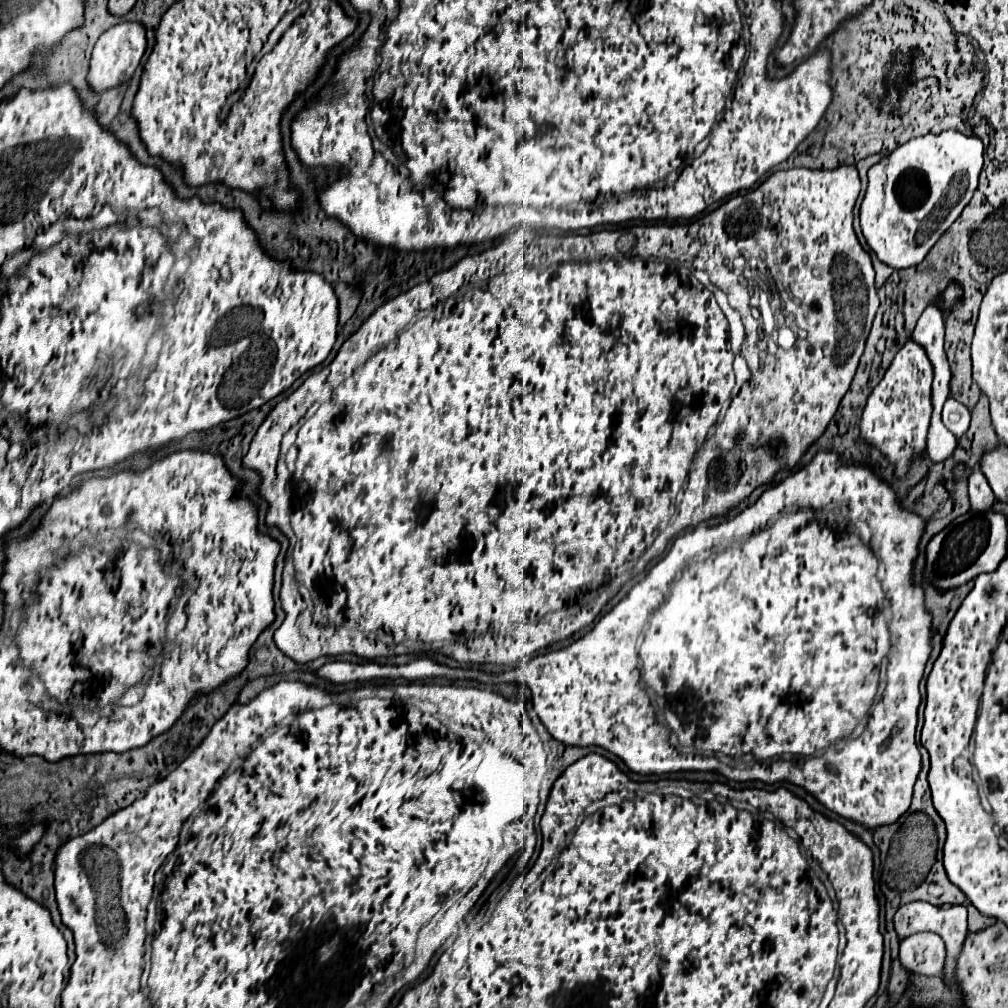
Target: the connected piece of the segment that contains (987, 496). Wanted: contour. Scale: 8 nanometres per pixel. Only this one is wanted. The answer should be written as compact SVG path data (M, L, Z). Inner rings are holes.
M969 480L969 500L973 510L989 510L995 502L995 496L987 484L987 480Z

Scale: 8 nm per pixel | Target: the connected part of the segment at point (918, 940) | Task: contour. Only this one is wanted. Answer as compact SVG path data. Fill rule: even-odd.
M917 932L901 940L899 960L913 974L939 976L945 964L945 942L937 932Z

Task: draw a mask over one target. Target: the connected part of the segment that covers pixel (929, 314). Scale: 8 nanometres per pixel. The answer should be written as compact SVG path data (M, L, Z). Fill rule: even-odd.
M929 304L917 326L913 332L913 340L921 346L925 346L927 356L933 364L935 370L935 382L949 382L951 380L951 368L949 368L949 360L943 348L943 334L945 334L945 326L943 326L943 314L935 304Z

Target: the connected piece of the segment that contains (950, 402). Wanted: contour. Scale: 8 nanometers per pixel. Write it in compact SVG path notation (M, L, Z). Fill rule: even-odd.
M953 396L947 398L941 415L943 424L945 424L957 438L961 438L961 436L969 430L971 412L969 412L967 406L961 404L961 402L957 402Z

